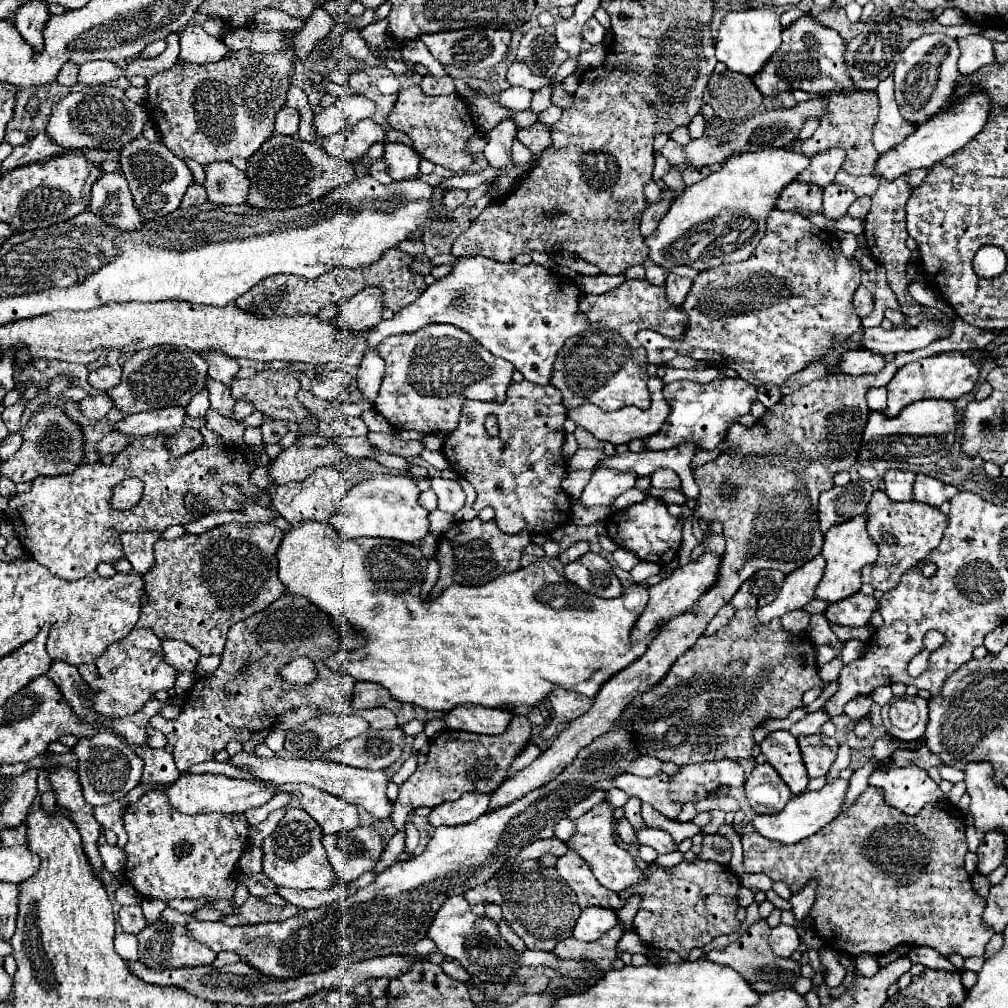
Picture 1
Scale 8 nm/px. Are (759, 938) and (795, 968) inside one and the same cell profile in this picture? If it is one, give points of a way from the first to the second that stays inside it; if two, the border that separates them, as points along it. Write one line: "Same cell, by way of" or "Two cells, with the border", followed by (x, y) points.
Same cell, by way of (775, 962)

